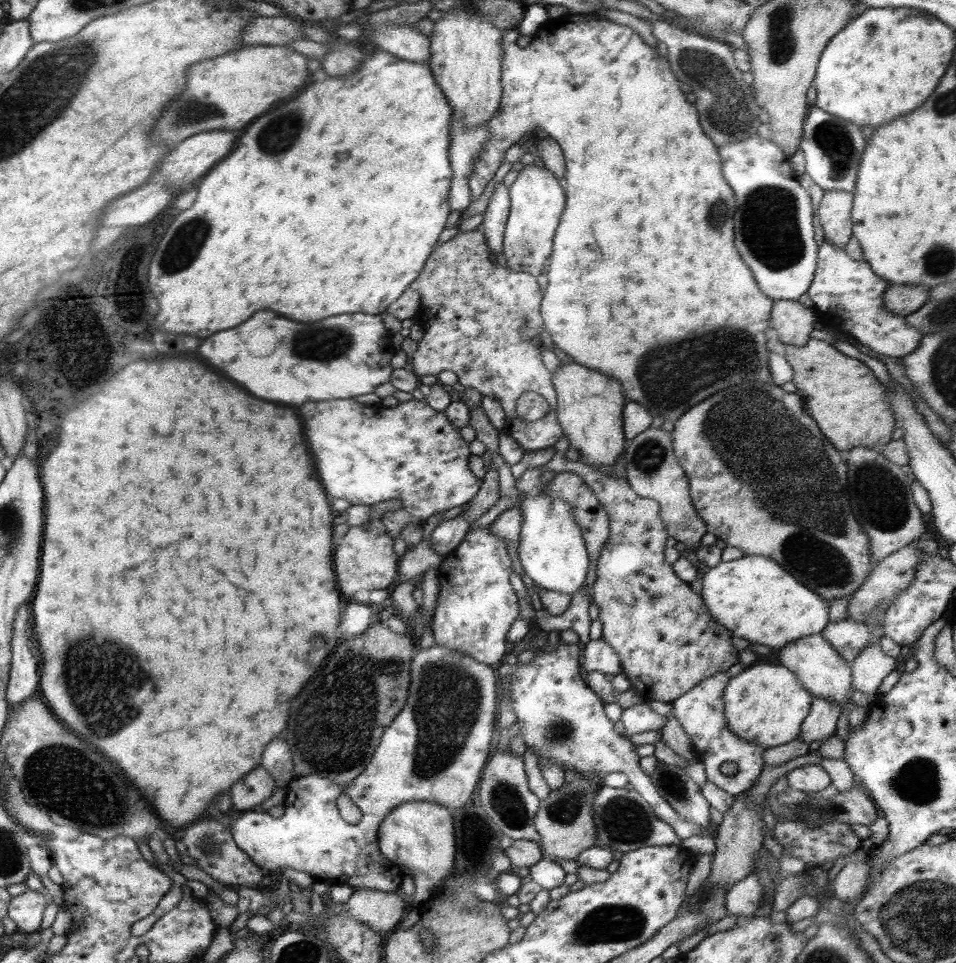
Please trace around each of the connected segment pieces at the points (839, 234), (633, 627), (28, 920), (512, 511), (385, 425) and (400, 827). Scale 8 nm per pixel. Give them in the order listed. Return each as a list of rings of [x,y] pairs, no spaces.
[[[826,190],[817,210],[825,240],[840,248],[845,248],[853,234],[852,207],[852,193]]]
[[[556,452],[547,464],[537,468],[542,471],[560,473],[564,470],[577,474],[608,513],[608,541],[600,551],[592,602],[600,608],[599,619],[603,624],[601,638],[618,654],[622,673],[630,681],[631,689],[643,698],[643,702],[660,700],[671,703],[705,678],[727,672],[738,664],[738,652],[730,646],[732,632],[712,618],[701,596],[692,591],[688,582],[676,576],[672,564],[665,562],[664,553],[669,535],[659,515],[660,505],[656,500],[638,496],[625,478],[605,475],[582,460],[568,459],[565,453]]]
[[[28,888],[24,893],[12,897],[7,906],[7,916],[25,933],[40,931],[42,913],[48,903],[50,896],[45,891],[32,891]]]
[[[518,506],[508,508],[488,527],[492,534],[496,534],[498,538],[502,538],[506,542],[506,550],[508,550],[508,556],[512,560],[512,570],[519,574],[521,578],[524,570],[517,548],[523,522],[522,513]]]
[[[354,398],[306,402],[298,408],[298,414],[304,424],[310,452],[316,460],[316,470],[330,496],[344,498],[351,505],[364,503],[385,506],[389,500],[401,500],[401,506],[396,510],[389,511],[386,508],[382,518],[382,524],[393,540],[400,538],[400,532],[408,524],[425,524],[431,516],[466,504],[481,487],[482,480],[468,468],[468,458],[471,456],[469,442],[464,441],[460,430],[443,412],[432,408],[424,400],[411,399],[393,408],[365,405]]]
[[[416,800],[392,809],[380,823],[378,846],[380,852],[398,868],[406,867],[414,879],[415,893],[410,902],[417,908],[425,904],[439,890],[454,868],[454,826],[452,814],[438,804]]]

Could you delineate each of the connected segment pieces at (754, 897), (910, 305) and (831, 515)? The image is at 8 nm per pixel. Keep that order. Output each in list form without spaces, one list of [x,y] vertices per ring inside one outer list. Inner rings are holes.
[[[744,877],[727,890],[725,896],[725,907],[727,912],[736,916],[753,916],[753,914],[764,906],[762,898],[762,886],[755,877]]]
[[[891,283],[884,291],[881,308],[906,318],[929,299],[929,290],[930,287],[924,284]]]
[[[743,382],[732,388],[726,388],[724,392],[718,392],[714,396],[706,398],[704,402],[692,406],[690,410],[686,410],[686,414],[682,414],[674,422],[671,439],[675,457],[688,477],[692,504],[698,516],[704,520],[708,533],[713,534],[716,539],[724,541],[727,546],[740,548],[744,554],[758,554],[758,556],[768,556],[768,558],[776,560],[788,574],[796,576],[796,580],[800,580],[806,588],[812,588],[812,592],[824,596],[827,602],[840,597],[851,598],[852,594],[862,587],[864,580],[869,577],[873,564],[870,558],[870,548],[868,548],[869,538],[856,522],[849,498],[846,496],[848,494],[847,461],[842,460],[838,453],[839,450],[836,450],[824,438],[824,434],[820,434],[816,422],[804,412],[804,402],[800,400],[800,396],[796,396],[796,392],[788,393],[774,383],[762,384],[762,382]]]

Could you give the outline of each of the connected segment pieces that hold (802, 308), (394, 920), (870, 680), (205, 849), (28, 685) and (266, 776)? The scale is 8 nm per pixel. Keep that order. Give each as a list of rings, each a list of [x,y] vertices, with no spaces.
[[[798,299],[773,301],[770,327],[778,332],[779,341],[784,345],[804,346],[819,320],[814,307],[802,305]]]
[[[356,888],[345,902],[345,912],[352,920],[359,920],[383,935],[397,929],[406,912],[406,904],[395,892]]]
[[[875,638],[856,659],[850,663],[853,690],[865,695],[878,693],[879,684],[895,669],[895,658],[882,652],[880,638]]]
[[[198,819],[182,828],[181,841],[186,845],[188,856],[194,858],[198,862],[198,867],[221,885],[231,888],[245,886],[254,889],[264,878],[262,868],[256,866],[252,859],[238,848],[234,842],[231,829],[224,827],[222,823],[214,822],[214,819]]]
[[[30,603],[18,606],[13,622],[12,660],[6,691],[7,701],[10,705],[19,705],[27,698],[34,697],[39,689],[40,668],[36,668],[38,661],[30,654],[27,637],[27,630],[29,630],[28,606]]]
[[[258,766],[232,786],[233,806],[236,810],[255,810],[275,790],[275,780],[263,766]]]

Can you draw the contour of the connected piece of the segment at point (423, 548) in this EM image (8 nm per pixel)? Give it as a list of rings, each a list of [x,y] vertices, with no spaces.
[[[420,541],[420,545],[407,549],[406,553],[400,558],[398,564],[398,574],[396,575],[396,584],[408,582],[415,576],[420,576],[426,569],[438,569],[443,562],[444,557],[432,551],[432,541]]]

